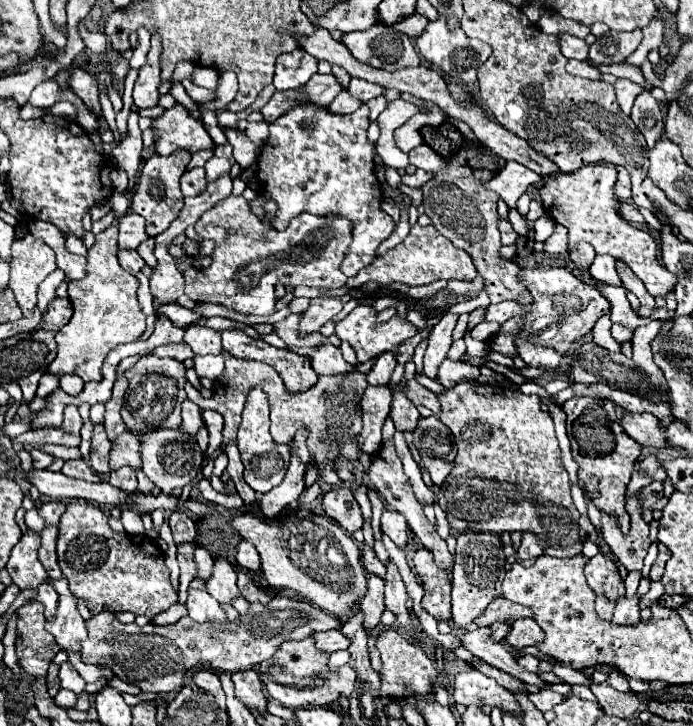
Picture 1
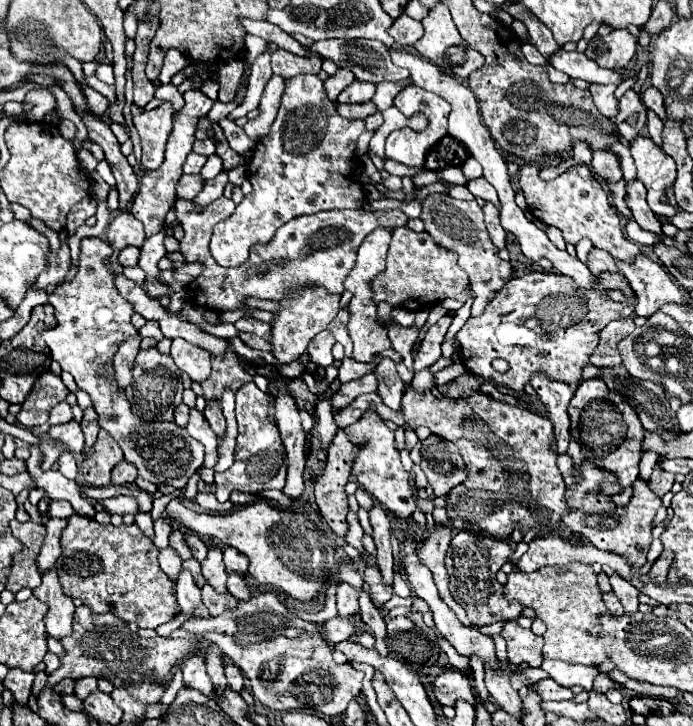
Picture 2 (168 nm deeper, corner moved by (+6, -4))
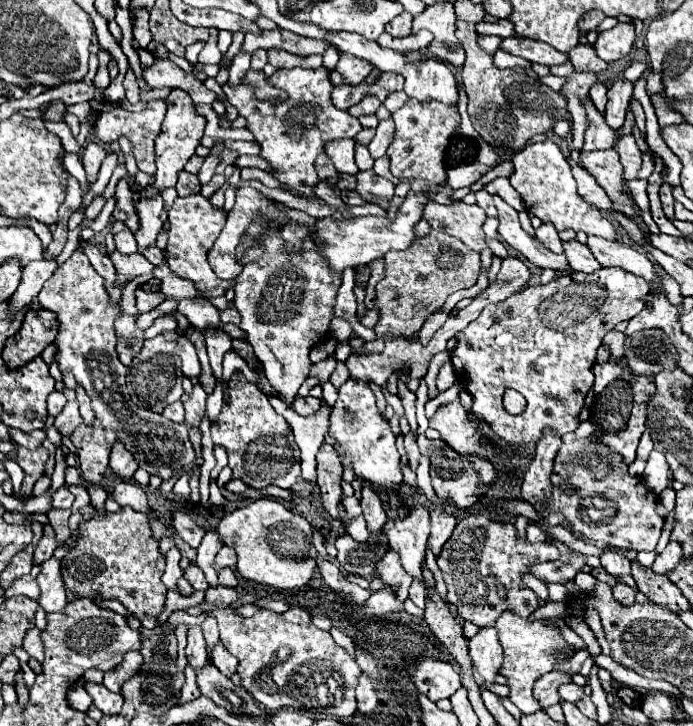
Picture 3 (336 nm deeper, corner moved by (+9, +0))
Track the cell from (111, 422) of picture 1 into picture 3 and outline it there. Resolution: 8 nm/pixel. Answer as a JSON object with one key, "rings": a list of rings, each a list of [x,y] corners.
{"rings":[[[123,315],[115,321],[115,329],[119,337],[117,353],[123,363],[131,363],[135,353],[139,353],[143,347],[143,331],[135,327],[135,319],[137,317],[133,315]]]}

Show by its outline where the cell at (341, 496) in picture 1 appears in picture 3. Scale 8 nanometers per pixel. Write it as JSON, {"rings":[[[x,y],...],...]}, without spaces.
{"rings":[[[323,443],[317,453],[317,485],[321,491],[321,503],[333,519],[339,519],[339,505],[343,499],[341,491],[343,465],[331,445]]]}

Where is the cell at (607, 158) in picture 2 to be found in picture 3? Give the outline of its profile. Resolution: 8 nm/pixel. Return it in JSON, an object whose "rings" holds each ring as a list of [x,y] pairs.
{"rings":[[[585,101],[585,109],[589,115],[589,127],[585,133],[583,151],[613,149],[617,143],[617,131],[605,123],[605,117],[597,111],[597,107],[591,101]]]}

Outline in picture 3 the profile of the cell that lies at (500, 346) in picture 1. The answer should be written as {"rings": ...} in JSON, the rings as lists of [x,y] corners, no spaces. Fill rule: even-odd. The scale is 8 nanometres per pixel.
{"rings":[[[601,267],[601,269],[597,269],[595,273],[571,271],[571,273],[567,273],[567,275],[555,277],[555,279],[549,281],[547,285],[527,285],[525,289],[521,289],[521,291],[513,293],[511,297],[507,297],[505,301],[487,305],[487,307],[483,309],[483,313],[481,313],[475,321],[471,321],[461,333],[455,335],[457,345],[455,345],[455,349],[451,351],[451,363],[453,363],[453,367],[455,367],[457,379],[461,381],[461,385],[463,385],[463,387],[471,393],[471,397],[473,397],[473,415],[477,415],[481,421],[485,421],[487,425],[491,425],[491,429],[497,433],[497,437],[503,439],[503,441],[509,443],[509,445],[521,445],[521,443],[529,443],[529,441],[539,441],[539,437],[541,437],[541,433],[543,433],[545,427],[551,427],[551,429],[557,431],[559,435],[565,435],[565,433],[573,431],[573,429],[577,427],[577,423],[579,423],[579,421],[577,421],[577,415],[579,415],[579,411],[581,411],[583,405],[585,405],[585,397],[587,397],[587,393],[589,393],[591,387],[593,387],[591,367],[593,367],[593,361],[597,361],[597,349],[601,347],[601,341],[603,341],[605,333],[611,331],[617,323],[629,321],[633,315],[637,315],[637,313],[645,307],[643,297],[645,297],[647,293],[649,293],[649,283],[647,283],[645,279],[641,279],[641,277],[633,275],[633,273],[627,273],[627,271],[619,269],[619,267],[613,267],[613,269]],[[507,387],[519,391],[519,393],[527,399],[527,409],[525,409],[521,415],[511,415],[511,413],[505,411],[505,407],[503,407],[503,391],[505,391]]]}

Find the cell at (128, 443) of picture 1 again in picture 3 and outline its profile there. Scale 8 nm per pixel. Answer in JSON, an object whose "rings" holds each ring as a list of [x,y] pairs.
{"rings":[[[93,421],[95,425],[89,429],[85,423],[81,423],[73,435],[71,443],[77,449],[81,475],[85,483],[101,483],[109,465],[109,453],[115,443],[115,433],[103,429],[97,425],[99,421]]]}

